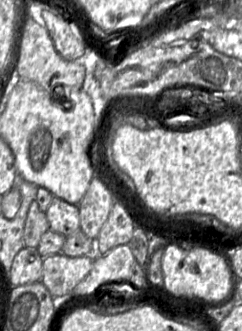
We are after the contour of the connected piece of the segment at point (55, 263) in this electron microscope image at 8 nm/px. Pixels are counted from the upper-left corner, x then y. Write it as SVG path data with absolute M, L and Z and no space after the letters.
M63 253L49 255L43 259L41 282L55 299L67 297L89 274L93 255L69 257Z

